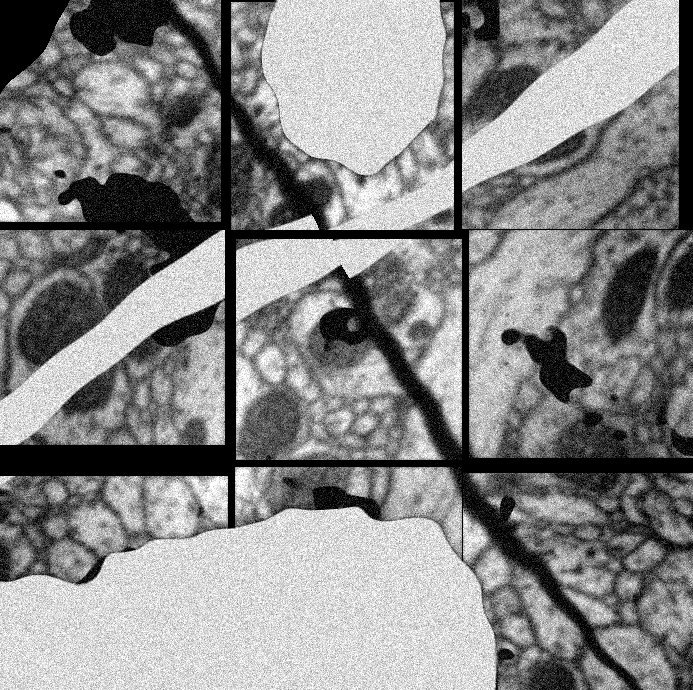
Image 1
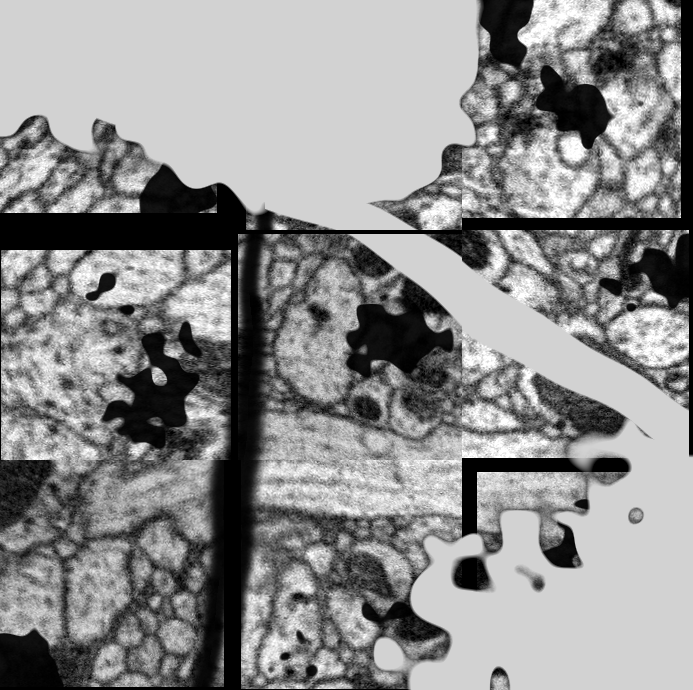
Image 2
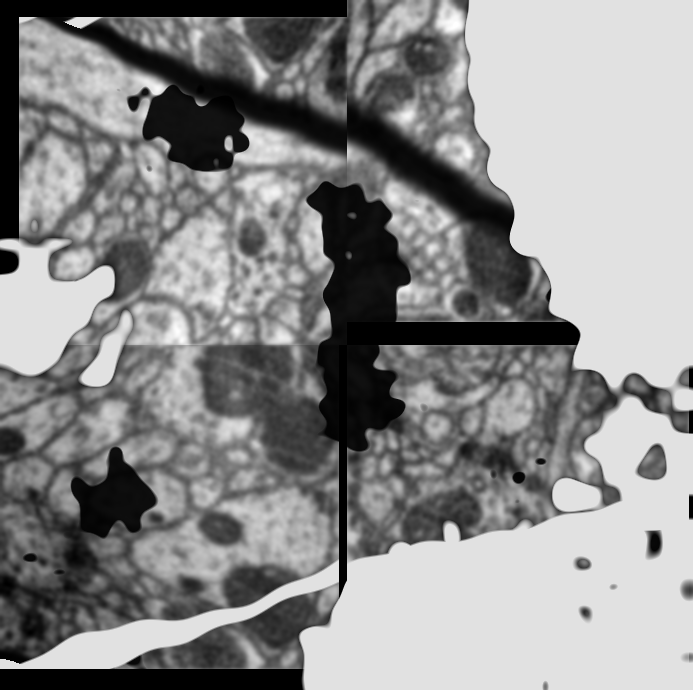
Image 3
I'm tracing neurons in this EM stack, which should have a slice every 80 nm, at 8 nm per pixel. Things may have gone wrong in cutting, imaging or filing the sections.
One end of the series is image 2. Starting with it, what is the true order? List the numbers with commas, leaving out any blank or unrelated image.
2, 1, 3

